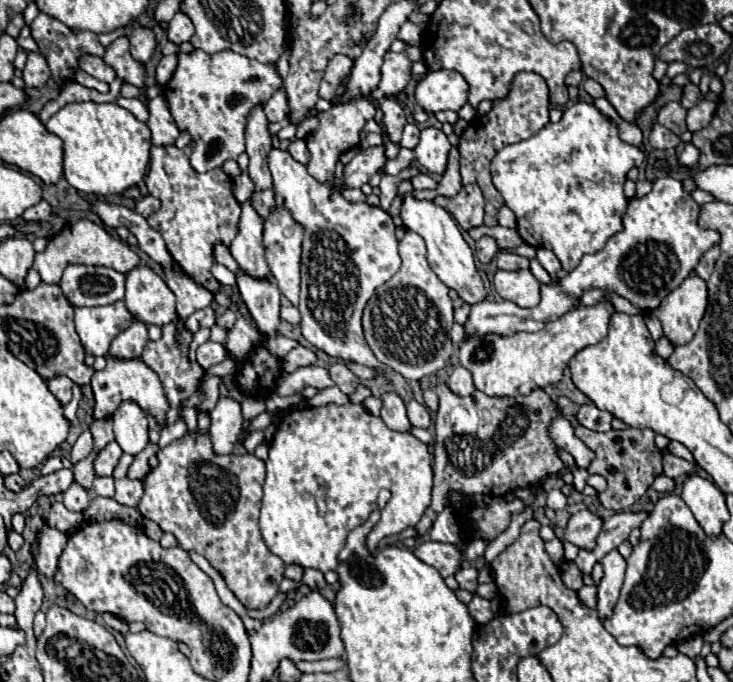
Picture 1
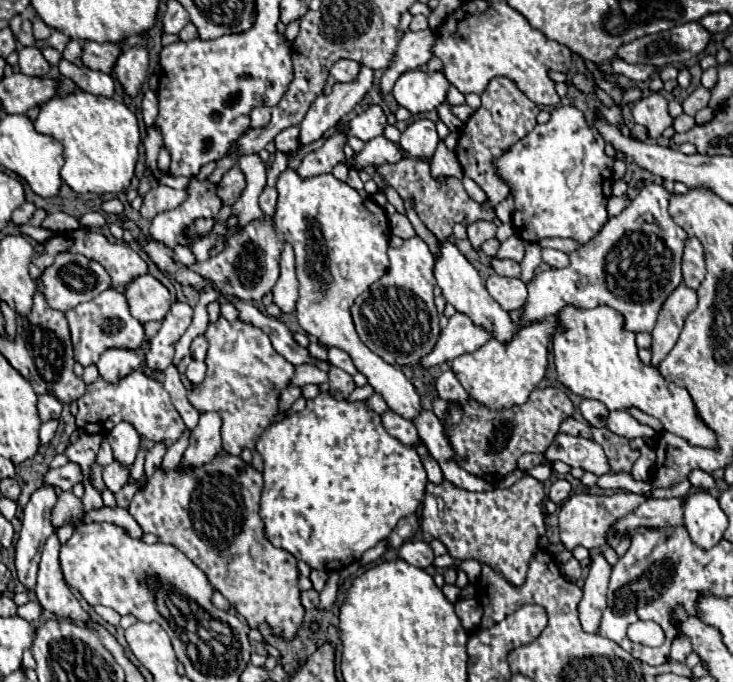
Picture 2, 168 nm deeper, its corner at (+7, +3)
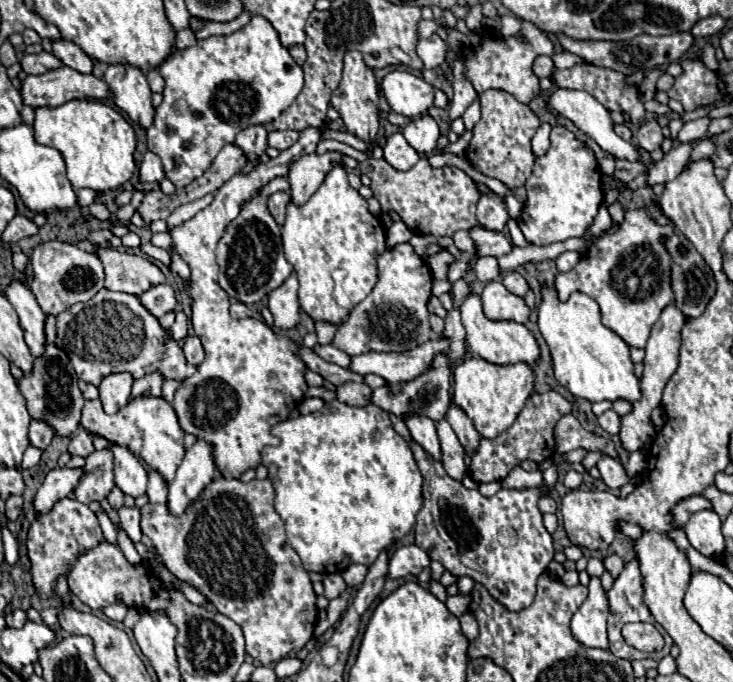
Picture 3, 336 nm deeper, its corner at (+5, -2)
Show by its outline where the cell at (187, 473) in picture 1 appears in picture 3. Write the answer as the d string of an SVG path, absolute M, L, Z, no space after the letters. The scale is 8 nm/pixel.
M216 477L178 517L168 511L168 505L144 505L140 513L142 533L152 539L154 549L164 559L168 571L180 581L196 587L222 615L230 617L242 627L246 651L256 661L264 665L278 663L286 655L302 649L312 639L318 621L316 593L308 571L300 563L300 557L286 541L284 523L274 511L274 487L270 479L252 479L242 483L240 479Z

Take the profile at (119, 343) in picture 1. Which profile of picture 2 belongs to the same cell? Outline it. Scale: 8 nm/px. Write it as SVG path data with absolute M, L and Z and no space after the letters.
M106 350L98 360L98 372L106 382L118 382L118 378L124 378L126 374L142 368L142 358L134 350Z

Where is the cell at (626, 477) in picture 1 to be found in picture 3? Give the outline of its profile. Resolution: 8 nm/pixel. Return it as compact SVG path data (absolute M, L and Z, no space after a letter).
M564 415L558 421L558 425L554 429L554 437L556 437L556 453L560 453L560 455L568 453L572 449L586 449L586 451L600 451L604 455L618 459L616 443L610 439L604 439L596 433L586 431L574 415Z

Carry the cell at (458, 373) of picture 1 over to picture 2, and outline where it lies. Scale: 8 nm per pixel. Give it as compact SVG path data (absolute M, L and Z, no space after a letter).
M448 370L448 372L442 372L442 376L436 380L434 384L436 388L436 394L448 402L454 402L454 404L460 404L460 406L466 406L470 396L466 394L466 390L460 386L460 382L456 380L456 376Z

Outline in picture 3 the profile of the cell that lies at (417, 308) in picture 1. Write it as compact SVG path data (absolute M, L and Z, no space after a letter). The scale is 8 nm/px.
M398 243L394 249L384 251L378 259L380 279L372 293L358 303L344 327L334 335L332 345L348 355L362 355L368 351L376 353L402 353L424 345L430 335L430 313L428 299L432 297L432 273L428 263L414 251L410 243Z

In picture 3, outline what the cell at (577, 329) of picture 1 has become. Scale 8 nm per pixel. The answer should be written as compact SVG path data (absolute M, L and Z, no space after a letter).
M470 355L454 367L454 397L452 401L460 405L468 417L472 417L474 427L486 439L494 439L506 431L524 409L528 397L534 391L534 367L528 363L514 365L494 365L478 355Z

